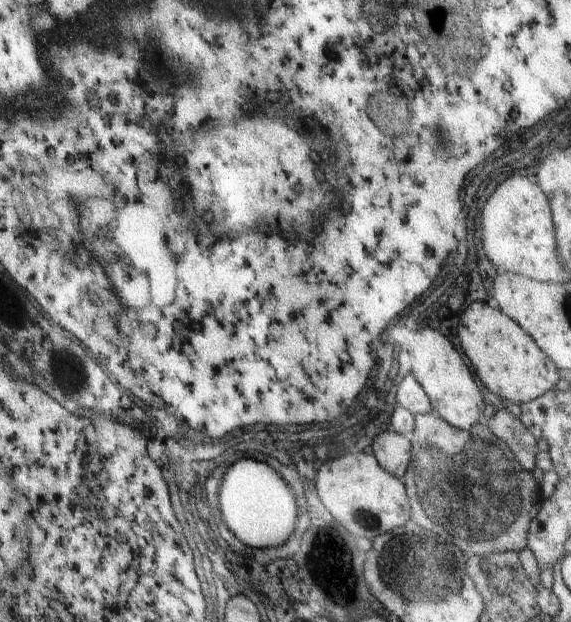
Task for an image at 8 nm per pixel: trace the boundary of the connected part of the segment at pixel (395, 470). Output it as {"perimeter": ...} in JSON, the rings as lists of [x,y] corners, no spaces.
{"perimeter":[[[383,431],[372,439],[368,451],[388,474],[396,478],[400,479],[409,465],[410,441],[405,435]]]}

